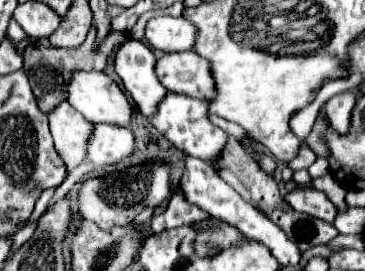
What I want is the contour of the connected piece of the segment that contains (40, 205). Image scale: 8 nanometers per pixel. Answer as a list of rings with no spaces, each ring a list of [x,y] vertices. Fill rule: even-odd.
[[[58,187],[49,188],[49,190],[45,190],[41,194],[40,198],[36,202],[35,208],[31,214],[31,217],[24,225],[22,225],[20,229],[30,225],[33,221],[37,220],[45,212],[47,205],[51,200],[51,198],[53,197],[57,188]]]

